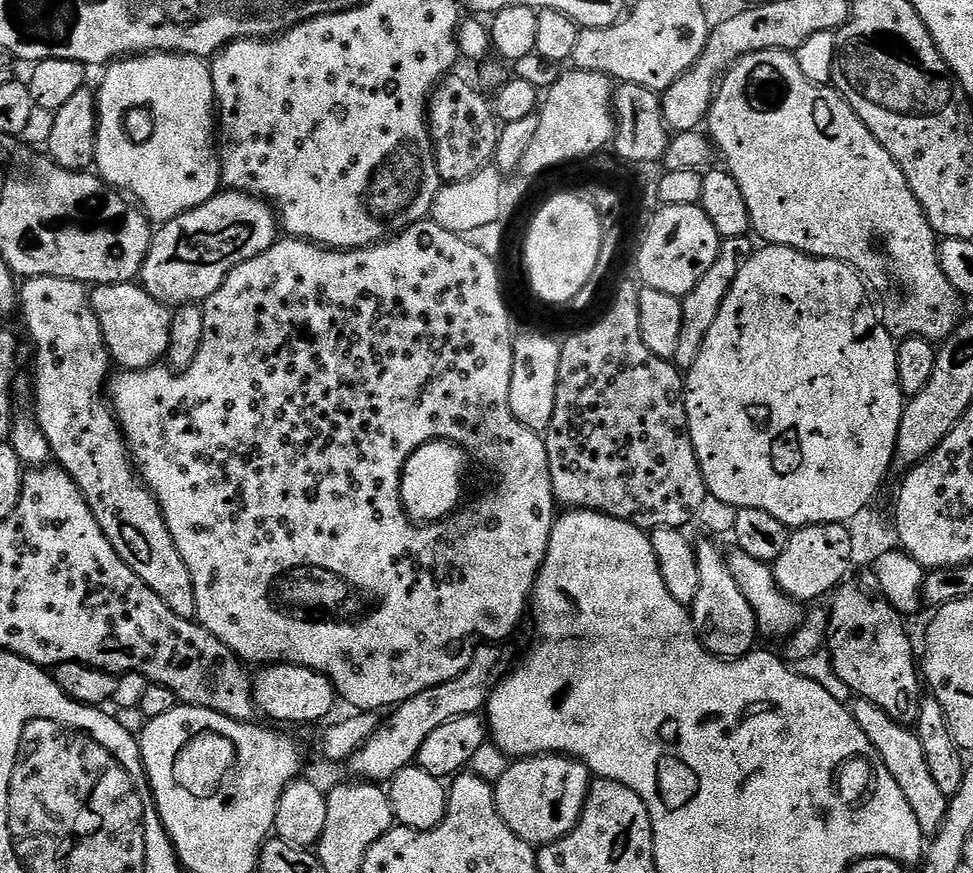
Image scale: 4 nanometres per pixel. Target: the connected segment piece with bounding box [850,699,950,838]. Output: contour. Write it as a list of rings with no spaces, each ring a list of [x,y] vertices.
[[[857,699],[850,708],[852,719],[858,722],[862,734],[870,738],[870,746],[882,758],[886,770],[890,770],[890,778],[898,782],[898,790],[910,802],[910,810],[914,810],[914,818],[918,818],[918,826],[922,826],[925,837],[931,838],[942,826],[942,818],[948,809],[949,797],[942,794],[938,782],[934,782],[930,774],[930,766],[926,766],[926,750],[922,750],[922,742],[915,731],[907,724],[899,724],[886,710],[882,710],[874,702]]]

